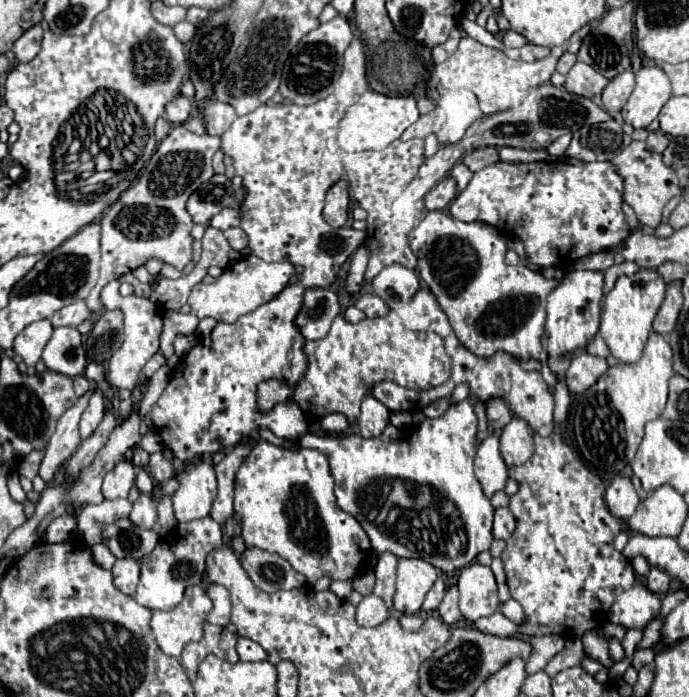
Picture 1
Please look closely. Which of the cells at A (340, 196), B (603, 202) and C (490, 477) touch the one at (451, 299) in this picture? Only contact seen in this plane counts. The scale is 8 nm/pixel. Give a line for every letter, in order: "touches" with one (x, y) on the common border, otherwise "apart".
A: apart
B: touches (477, 221)
C: apart

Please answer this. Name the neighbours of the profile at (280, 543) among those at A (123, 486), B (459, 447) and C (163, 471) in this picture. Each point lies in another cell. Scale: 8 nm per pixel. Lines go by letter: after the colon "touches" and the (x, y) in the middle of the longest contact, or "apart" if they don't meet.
A: apart
B: touches (335, 497)
C: apart

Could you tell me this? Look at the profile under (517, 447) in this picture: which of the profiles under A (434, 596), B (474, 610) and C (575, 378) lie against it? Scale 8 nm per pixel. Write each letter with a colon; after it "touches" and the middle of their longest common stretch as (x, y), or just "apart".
A: apart
B: apart
C: apart

